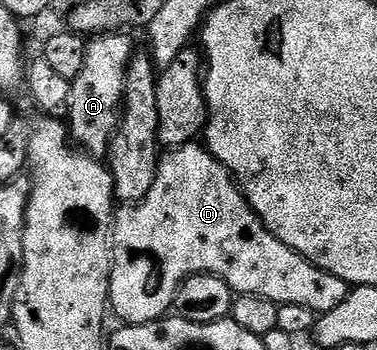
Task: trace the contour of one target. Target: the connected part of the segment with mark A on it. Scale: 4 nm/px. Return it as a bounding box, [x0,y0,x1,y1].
[67,32,134,159]

